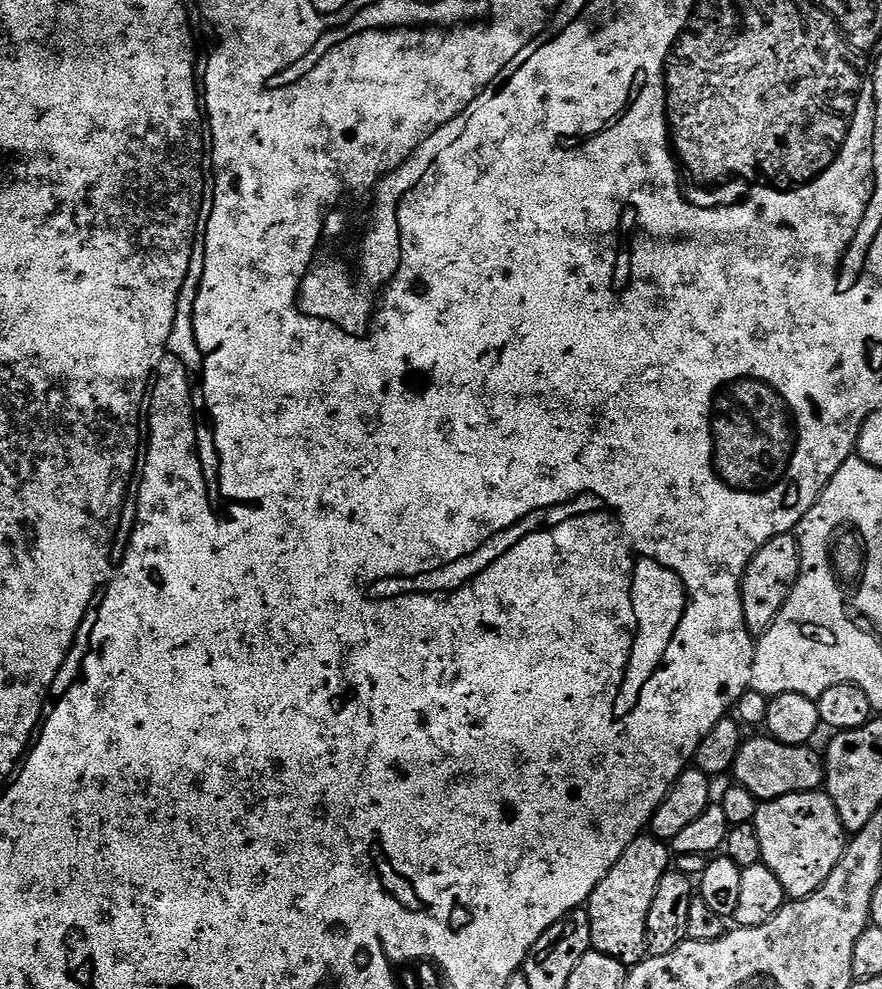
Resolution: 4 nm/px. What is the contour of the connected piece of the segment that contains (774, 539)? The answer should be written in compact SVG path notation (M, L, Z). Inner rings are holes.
M791 533L772 536L761 545L744 568L738 581L738 603L742 606L744 625L754 635L763 635L763 632L780 612L787 596L787 590L795 577L799 556L795 537Z

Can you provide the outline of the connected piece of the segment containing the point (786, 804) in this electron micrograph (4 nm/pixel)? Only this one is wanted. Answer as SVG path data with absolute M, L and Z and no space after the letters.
M827 791L795 792L777 800L765 800L757 807L754 823L756 841L760 847L760 859L772 871L788 900L801 900L814 894L814 890L818 890L822 882L830 878L834 866L844 853L846 833Z

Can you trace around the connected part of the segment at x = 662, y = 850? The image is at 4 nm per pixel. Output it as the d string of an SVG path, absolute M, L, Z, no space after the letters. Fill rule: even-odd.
M651 834L637 836L630 846L614 862L614 866L598 882L586 905L590 918L590 938L595 951L613 956L626 966L640 963L646 952L646 918L650 914L650 902L658 882L669 871L670 848L665 841L657 840Z

